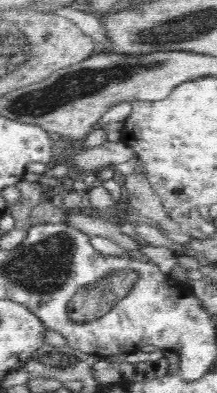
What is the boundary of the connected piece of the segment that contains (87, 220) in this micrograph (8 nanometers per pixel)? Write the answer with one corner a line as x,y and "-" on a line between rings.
68,213
64,220
70,227
74,227
90,237
98,236
106,238
124,248
124,250
139,250
139,243
135,239
121,233
117,225
100,218
100,216
71,215

